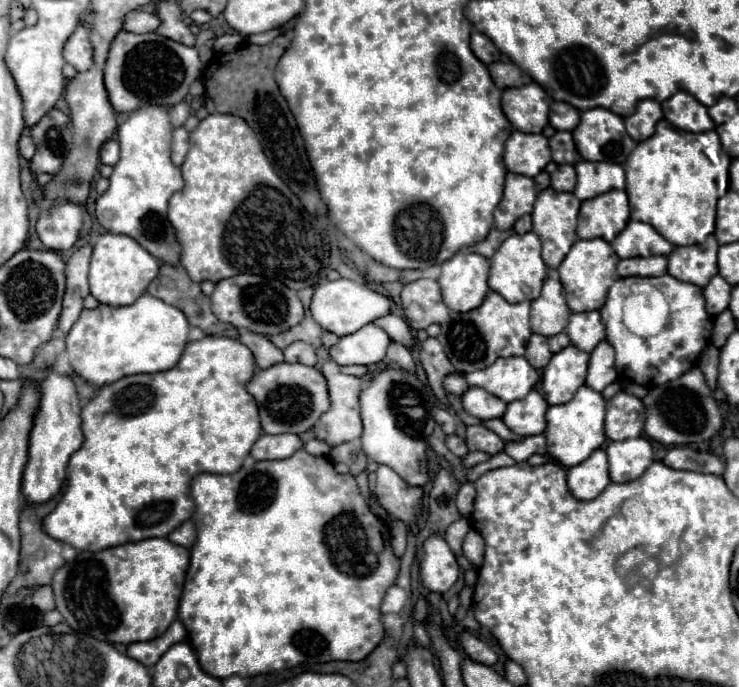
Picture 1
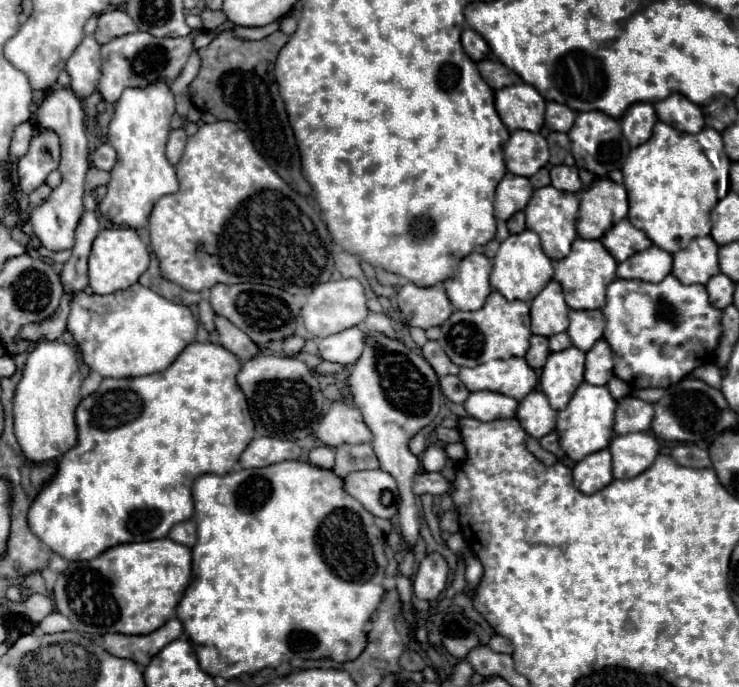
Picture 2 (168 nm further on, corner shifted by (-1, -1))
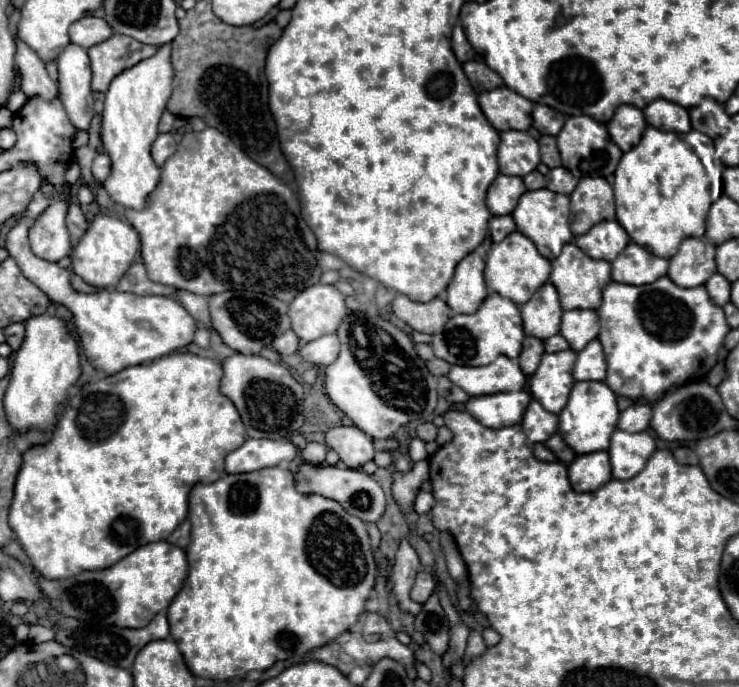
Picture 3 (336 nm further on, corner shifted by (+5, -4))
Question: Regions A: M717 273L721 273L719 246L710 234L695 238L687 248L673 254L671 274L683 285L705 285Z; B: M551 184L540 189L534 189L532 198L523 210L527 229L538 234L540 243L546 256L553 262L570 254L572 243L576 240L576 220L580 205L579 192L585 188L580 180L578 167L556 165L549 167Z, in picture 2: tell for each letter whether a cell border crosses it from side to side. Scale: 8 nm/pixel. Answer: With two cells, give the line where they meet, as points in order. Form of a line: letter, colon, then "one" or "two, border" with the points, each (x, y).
A: one
B: two, border (551, 184), (560, 190), (574, 192), (577, 195)

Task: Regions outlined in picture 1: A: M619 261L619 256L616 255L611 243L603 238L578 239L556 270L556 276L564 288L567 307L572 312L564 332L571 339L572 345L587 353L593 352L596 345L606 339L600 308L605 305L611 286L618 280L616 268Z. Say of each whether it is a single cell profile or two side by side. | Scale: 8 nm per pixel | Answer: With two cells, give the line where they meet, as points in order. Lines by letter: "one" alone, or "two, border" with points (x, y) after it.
A: two, border (599, 311), (593, 309), (572, 313)

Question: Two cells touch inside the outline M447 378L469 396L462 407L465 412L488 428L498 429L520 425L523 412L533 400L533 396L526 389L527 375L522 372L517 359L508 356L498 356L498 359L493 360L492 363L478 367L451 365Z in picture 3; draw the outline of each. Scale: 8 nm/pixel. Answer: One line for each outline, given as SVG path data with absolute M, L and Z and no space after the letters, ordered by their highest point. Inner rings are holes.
M504 355L484 366L451 365L447 378L469 397L514 392L528 386L528 377L522 372L517 359Z
M523 389L469 397L462 408L480 424L498 429L520 425L523 412L531 400L533 400L531 393Z

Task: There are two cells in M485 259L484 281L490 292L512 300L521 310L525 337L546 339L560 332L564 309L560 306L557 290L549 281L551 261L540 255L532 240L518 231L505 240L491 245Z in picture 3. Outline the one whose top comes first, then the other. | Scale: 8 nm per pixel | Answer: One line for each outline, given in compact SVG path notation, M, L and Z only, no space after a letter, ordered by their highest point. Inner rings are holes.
M518 231L511 232L505 240L491 245L485 259L484 281L490 292L512 300L520 307L549 281L551 261L540 255L532 240Z
M550 281L538 288L530 300L519 308L525 337L546 341L560 332L564 309L560 306L557 290Z

